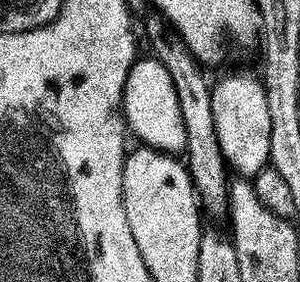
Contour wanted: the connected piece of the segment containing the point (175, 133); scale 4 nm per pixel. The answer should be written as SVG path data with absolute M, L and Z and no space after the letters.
M158 57L136 61L123 89L122 113L130 133L140 138L144 147L158 150L160 154L179 156L187 149L187 129L182 119L181 104L173 77L162 66Z

